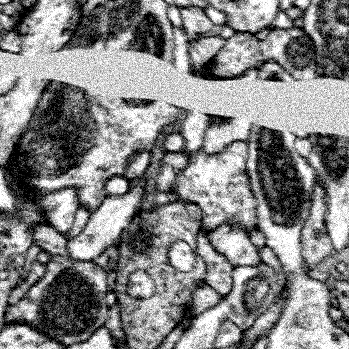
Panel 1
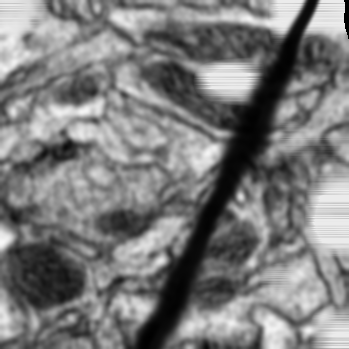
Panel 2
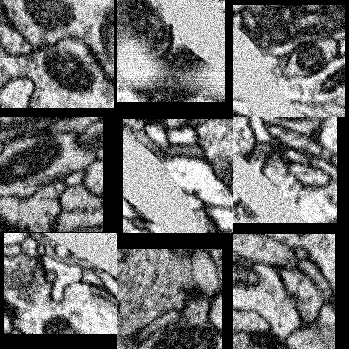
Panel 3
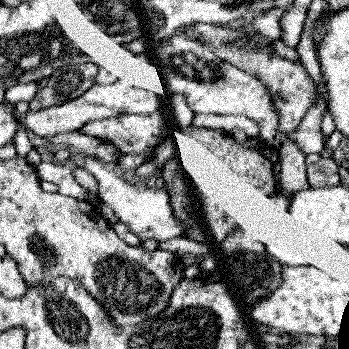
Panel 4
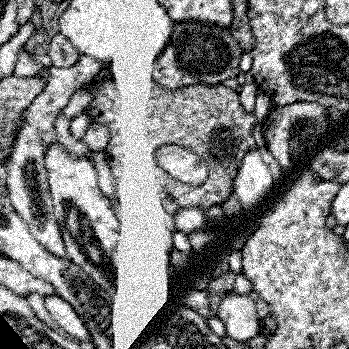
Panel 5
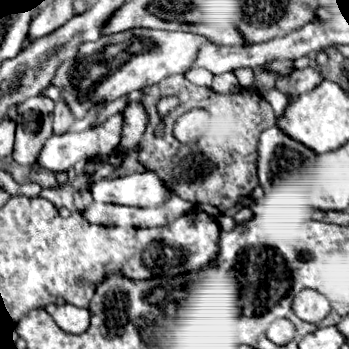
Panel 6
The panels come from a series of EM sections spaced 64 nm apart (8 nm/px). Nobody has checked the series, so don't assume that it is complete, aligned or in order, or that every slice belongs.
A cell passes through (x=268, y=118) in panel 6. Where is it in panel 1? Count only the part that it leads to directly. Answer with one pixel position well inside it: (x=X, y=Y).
(x=143, y=246)

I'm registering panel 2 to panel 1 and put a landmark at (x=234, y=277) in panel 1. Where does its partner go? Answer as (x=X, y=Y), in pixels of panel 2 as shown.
(x=80, y=117)

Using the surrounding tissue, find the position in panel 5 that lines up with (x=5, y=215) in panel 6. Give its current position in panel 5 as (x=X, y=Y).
(x=267, y=295)

